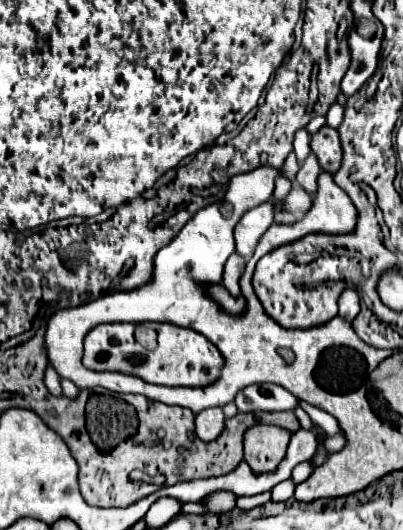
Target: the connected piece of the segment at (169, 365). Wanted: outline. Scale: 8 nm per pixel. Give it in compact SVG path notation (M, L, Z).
M105 323L93 327L85 337L83 365L91 371L119 371L137 375L147 383L173 387L205 387L219 377L223 357L219 349L203 335L171 323L151 323L151 327L159 333L159 345L153 351L143 349L133 339L135 323Z

